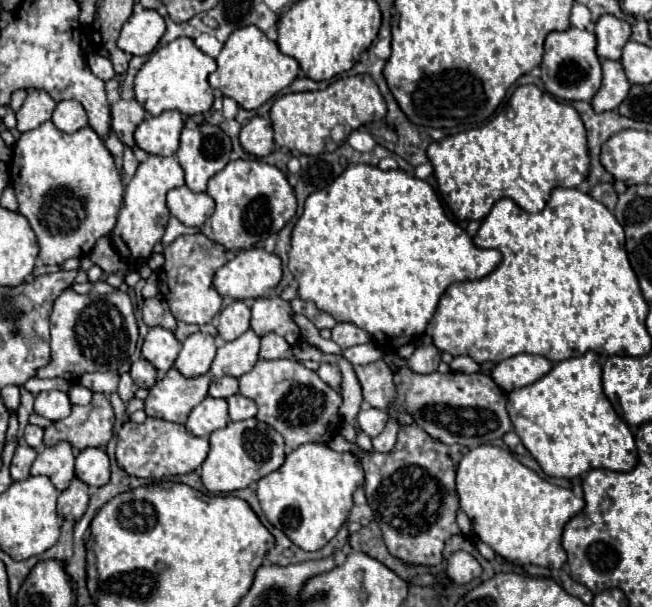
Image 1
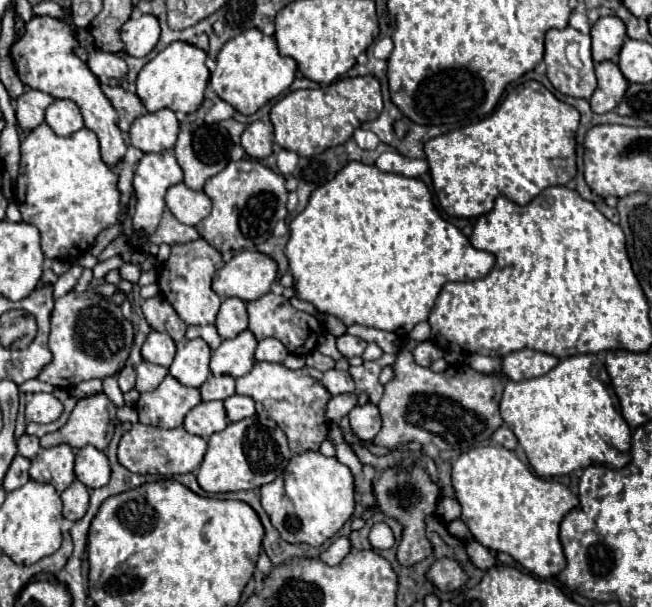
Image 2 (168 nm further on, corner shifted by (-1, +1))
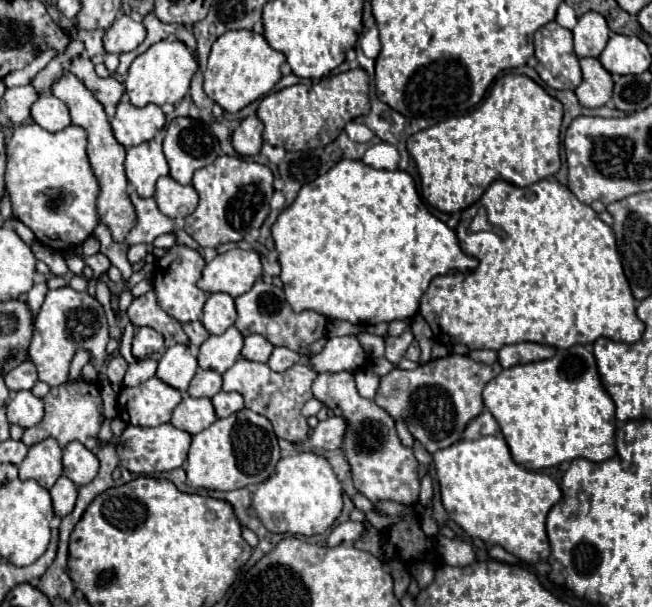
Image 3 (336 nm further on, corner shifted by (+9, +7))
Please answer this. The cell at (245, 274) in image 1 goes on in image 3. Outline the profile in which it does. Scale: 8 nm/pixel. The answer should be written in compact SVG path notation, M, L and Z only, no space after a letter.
M237 247L219 253L213 261L209 261L197 285L207 293L223 291L231 297L239 297L253 287L261 273L261 257L253 249Z

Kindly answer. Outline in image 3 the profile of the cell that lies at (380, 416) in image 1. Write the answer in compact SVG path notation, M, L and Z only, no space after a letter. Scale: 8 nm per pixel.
M329 417L325 421L319 421L315 431L301 443L297 443L299 451L309 449L339 449L345 441L347 433L347 421L343 417Z

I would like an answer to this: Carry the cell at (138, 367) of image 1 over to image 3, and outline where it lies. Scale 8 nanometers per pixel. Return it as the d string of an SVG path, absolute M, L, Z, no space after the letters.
M137 359L135 363L129 365L127 375L125 375L125 385L127 387L135 387L145 383L147 379L151 379L157 371L157 361L155 359Z

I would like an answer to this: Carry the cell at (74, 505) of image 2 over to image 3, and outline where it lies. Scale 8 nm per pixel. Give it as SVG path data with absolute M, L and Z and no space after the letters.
M61 475L57 479L57 483L51 487L51 499L53 499L53 509L57 517L65 517L73 511L75 507L75 499L77 499L77 487L71 479L67 479L65 475Z

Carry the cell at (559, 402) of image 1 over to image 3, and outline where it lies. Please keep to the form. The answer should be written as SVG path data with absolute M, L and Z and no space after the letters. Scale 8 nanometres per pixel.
M583 345L559 349L551 359L545 361L503 369L483 389L483 403L497 419L511 449L513 461L527 469L547 469L579 457L589 461L607 461L615 457L615 405L601 383L593 353Z

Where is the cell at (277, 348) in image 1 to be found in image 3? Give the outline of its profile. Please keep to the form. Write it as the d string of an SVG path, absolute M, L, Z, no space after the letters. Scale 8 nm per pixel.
M247 335L241 355L245 359L251 359L251 361L267 363L267 359L271 357L271 351L273 351L273 345L265 337L261 337L261 335Z

